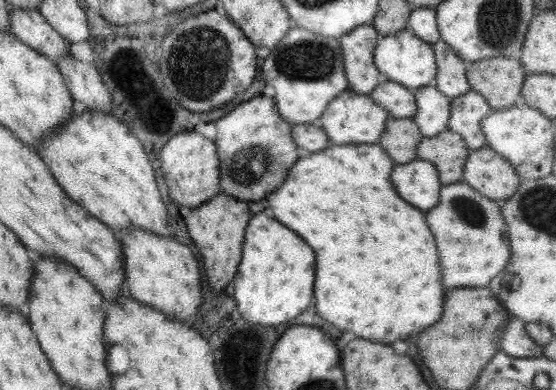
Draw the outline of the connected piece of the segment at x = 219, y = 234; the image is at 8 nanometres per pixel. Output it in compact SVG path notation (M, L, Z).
M220 190L220 193L202 205L191 209L190 215L184 220L188 235L202 257L202 270L204 270L208 288L214 292L222 290L236 276L237 266L241 259L244 231L251 217L247 203L247 201L239 201L228 196Z

